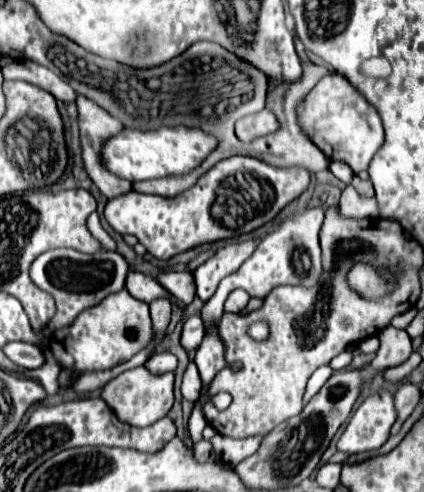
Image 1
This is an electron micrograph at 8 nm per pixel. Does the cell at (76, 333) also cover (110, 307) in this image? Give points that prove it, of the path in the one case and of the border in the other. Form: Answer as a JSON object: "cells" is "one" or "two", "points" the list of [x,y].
{"cells":"one","points":[[79,324]]}

